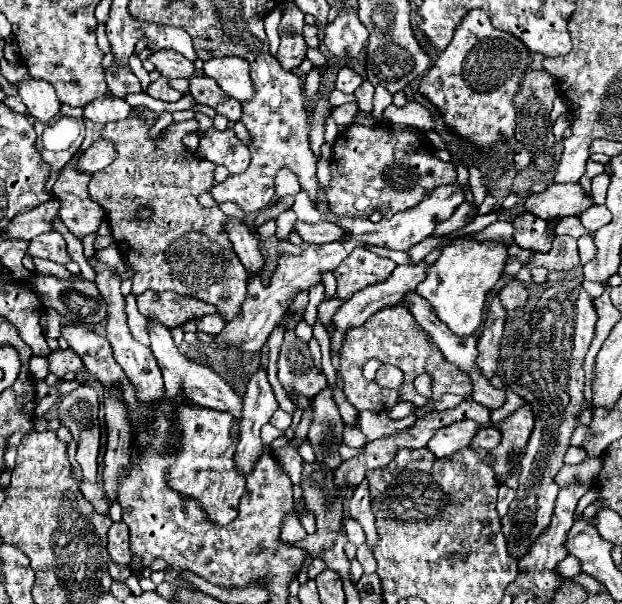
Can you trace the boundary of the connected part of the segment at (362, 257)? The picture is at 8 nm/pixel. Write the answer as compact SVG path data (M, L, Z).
M357 247L353 253L333 271L337 279L337 297L347 301L353 293L367 285L381 283L395 269L391 259L383 259L367 247Z

